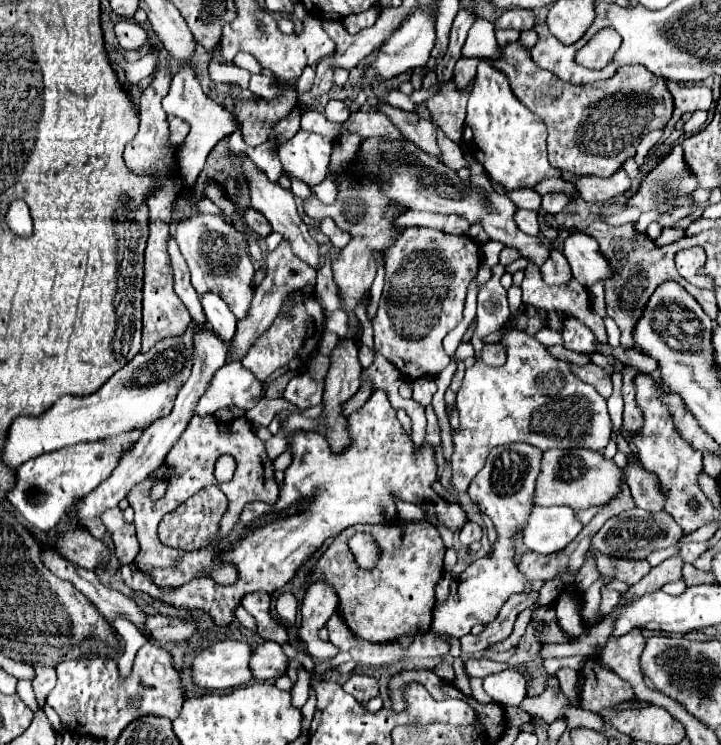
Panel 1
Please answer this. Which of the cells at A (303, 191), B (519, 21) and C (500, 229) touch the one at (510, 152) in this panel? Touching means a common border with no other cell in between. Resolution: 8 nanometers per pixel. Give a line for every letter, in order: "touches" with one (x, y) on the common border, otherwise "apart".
A: apart
B: apart
C: touches (479, 162)

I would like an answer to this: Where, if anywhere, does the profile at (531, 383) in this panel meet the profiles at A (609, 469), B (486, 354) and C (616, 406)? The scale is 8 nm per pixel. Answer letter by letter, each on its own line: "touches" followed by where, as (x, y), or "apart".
A: touches (574, 447)
B: touches (493, 365)
C: touches (610, 418)

